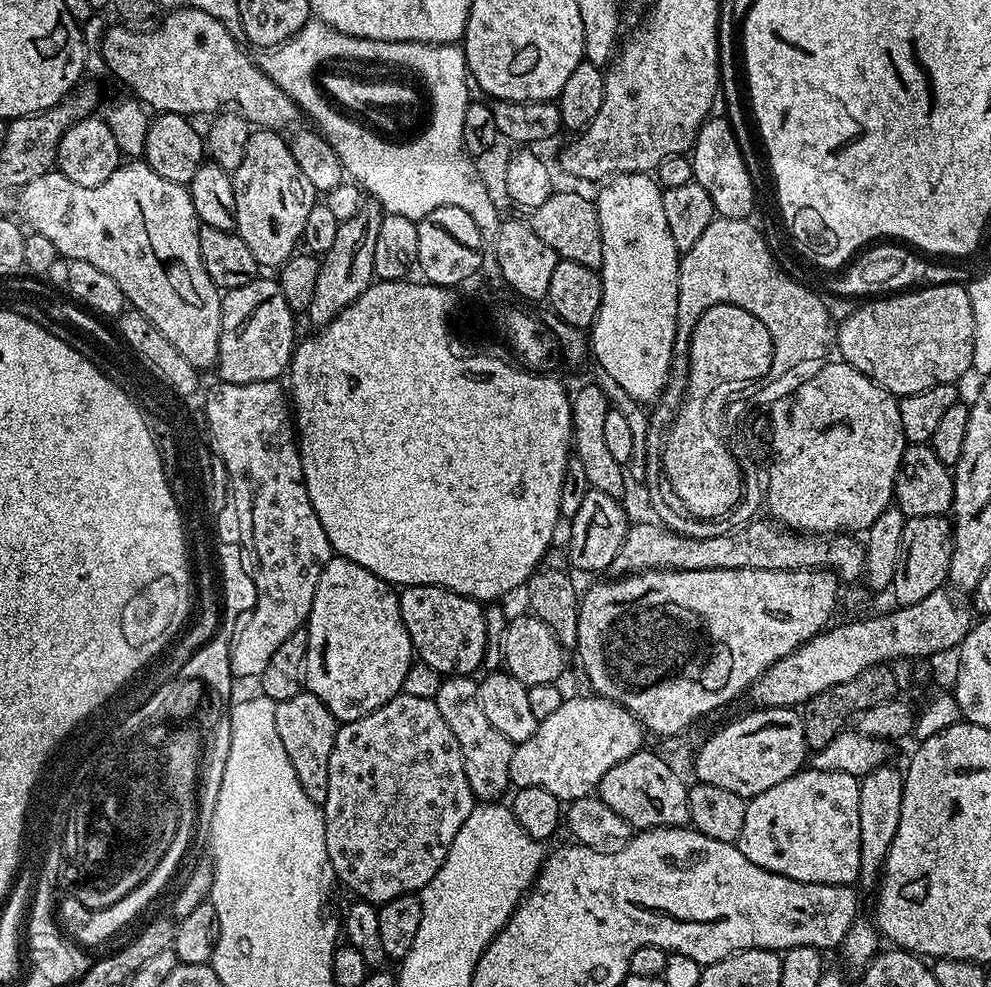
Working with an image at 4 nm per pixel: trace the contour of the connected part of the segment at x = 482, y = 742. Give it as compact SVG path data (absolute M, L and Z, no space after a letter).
M450 676L441 679L435 702L438 711L442 713L442 718L446 718L446 726L450 726L450 730L454 730L454 738L458 738L458 746L462 750L462 758L466 766L466 782L470 782L473 797L480 802L499 801L503 797L500 795L504 791L507 793L510 788L510 758L514 745L506 738L506 734L502 734L498 730L494 730L494 726L490 726L490 718L486 718L486 714L482 710L477 681L472 676Z

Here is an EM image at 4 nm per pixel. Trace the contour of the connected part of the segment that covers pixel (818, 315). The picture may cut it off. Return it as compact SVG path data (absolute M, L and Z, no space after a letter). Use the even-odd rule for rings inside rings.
M726 217L712 220L702 238L698 238L698 242L681 255L674 354L682 356L687 353L688 341L691 341L696 324L705 312L724 306L720 304L729 304L729 309L741 308L754 314L754 318L770 330L771 375L784 376L799 364L808 364L811 360L823 361L823 356L831 348L833 351L834 320L832 324L827 306L806 285L791 280L776 265L763 234L752 223L751 219Z

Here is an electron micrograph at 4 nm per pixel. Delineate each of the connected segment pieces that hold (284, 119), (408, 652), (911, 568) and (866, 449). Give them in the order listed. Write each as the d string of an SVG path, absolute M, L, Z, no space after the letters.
M173 8L167 15L159 26L149 32L136 31L127 26L109 27L98 45L105 69L109 73L112 71L132 91L129 93L135 99L153 113L173 112L189 118L197 118L203 112L216 114L221 111L222 106L231 106L248 119L249 125L260 130L285 130L284 128L295 122L296 116L298 117L295 102L257 66L251 55L247 56L240 49L241 41L232 36L230 30L226 30L226 26L218 22L218 18L197 8Z
M333 555L332 561L324 567L322 574L318 578L318 586L314 590L314 602L312 603L310 614L308 615L306 631L308 634L308 653L306 654L306 674L304 675L304 683L307 691L313 692L313 694L315 694L330 710L330 714L336 716L337 721L347 722L362 718L366 714L378 710L383 704L394 699L395 696L401 695L404 679L406 678L406 670L410 670L410 666L414 663L414 653L412 651L412 643L410 642L410 634L402 622L400 597L397 589L393 587L393 585L387 584L385 580L378 578L374 574L370 574L370 570L358 566L358 562L350 562L344 556Z
M947 515L910 516L904 526L904 554L896 577L892 579L890 592L896 595L896 604L907 606L930 598L930 594L945 587L952 557L952 525Z
M843 362L827 364L828 363L825 363L823 366L820 366L825 366L825 368L818 369L812 377L805 379L794 392L794 395L799 398L799 400L802 400L802 402L806 400L806 404L808 404L808 410L806 410L808 418L814 418L812 406L814 406L814 402L818 402L818 400L812 400L814 394L810 396L810 392L812 392L814 388L818 388L818 392L820 392L820 388L822 388L822 406L818 404L818 408L822 408L822 422L818 424L818 428L814 428L814 422L808 420L808 428L810 428L810 438L812 438L812 440L810 440L808 444L800 444L800 446L804 446L804 448L802 448L804 452L798 452L798 454L800 454L798 458L788 458L788 466L790 466L792 470L798 470L800 482L794 484L794 482L796 482L794 478L790 478L790 480L782 478L782 496L784 496L784 498L766 498L766 508L772 511L770 516L773 521L783 524L785 528L790 528L793 532L799 532L801 534L860 534L867 530L878 518L878 514L885 512L894 500L896 475L900 469L902 454L906 447L904 431L902 430L902 418L900 417L900 406L897 397L893 396L892 393L887 392L882 386L878 386L870 379L870 377L859 372L854 366L850 366Z

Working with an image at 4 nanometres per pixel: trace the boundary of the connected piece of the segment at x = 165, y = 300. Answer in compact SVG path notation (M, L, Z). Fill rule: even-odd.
M143 162L121 163L120 167L114 170L114 174L110 174L110 178L106 178L106 182L102 182L102 186L78 186L78 182L70 182L70 178L66 178L58 170L53 170L34 178L34 182L25 184L23 188L19 189L19 212L21 216L19 219L31 231L43 234L45 238L50 238L50 242L54 242L54 246L60 251L63 259L90 262L90 266L98 266L98 270L102 270L102 274L114 278L114 282L118 282L118 290L122 290L125 301L135 311L146 314L146 318L150 318L150 322L154 322L154 326L158 326L158 330L162 330L162 334L166 334L166 338L170 338L174 350L178 350L178 354L182 354L182 358L186 358L186 362L190 362L197 370L211 369L215 365L218 358L218 342L220 341L220 302L222 296L210 278L210 274L206 274L206 266L202 266L202 254L200 253L202 225L200 219L196 217L192 196L188 193L185 185L170 182L170 178L162 178L162 174L154 174L152 167Z

